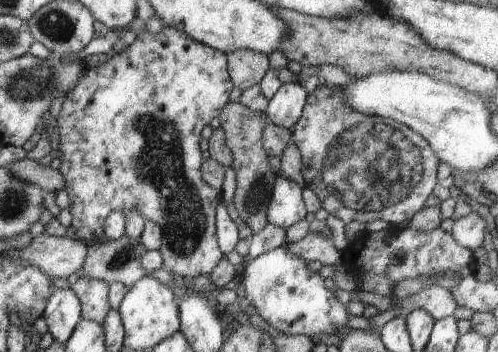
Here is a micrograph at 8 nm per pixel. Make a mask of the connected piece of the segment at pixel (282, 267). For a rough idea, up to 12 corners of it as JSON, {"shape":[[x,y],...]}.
{"shape":[[287,242],[236,284],[285,335],[331,335],[352,315]]}

